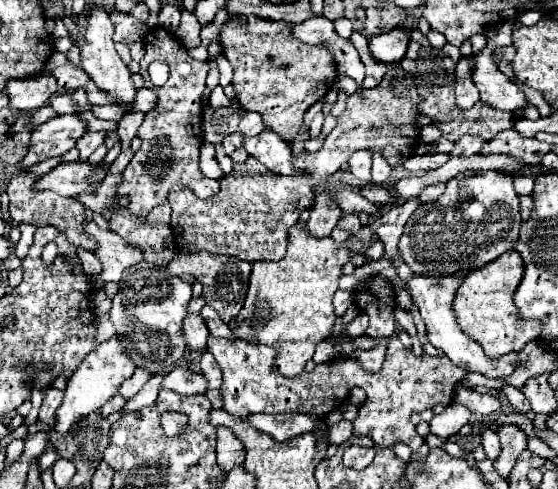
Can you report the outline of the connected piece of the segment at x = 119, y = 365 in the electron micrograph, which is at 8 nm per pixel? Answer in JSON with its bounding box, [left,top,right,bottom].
[55,334,135,434]

